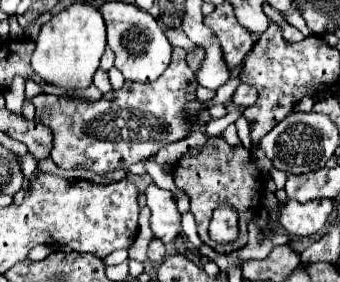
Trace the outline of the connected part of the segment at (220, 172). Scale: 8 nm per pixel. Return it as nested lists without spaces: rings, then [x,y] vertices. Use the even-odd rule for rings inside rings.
[[[212,137],[212,139],[208,139],[208,143],[202,147],[202,151],[198,155],[182,157],[178,161],[178,165],[174,167],[172,175],[174,175],[176,187],[190,197],[190,211],[196,217],[198,235],[200,235],[202,243],[210,245],[214,251],[220,251],[224,247],[222,243],[216,243],[210,239],[208,223],[210,223],[216,207],[230,205],[230,207],[234,207],[234,211],[238,215],[242,215],[242,227],[240,227],[240,233],[238,233],[238,239],[234,241],[234,245],[228,245],[228,249],[222,249],[222,251],[234,251],[234,249],[240,249],[246,245],[248,223],[260,207],[262,189],[264,189],[262,173],[256,167],[252,153],[246,147],[230,147],[222,137]]]

